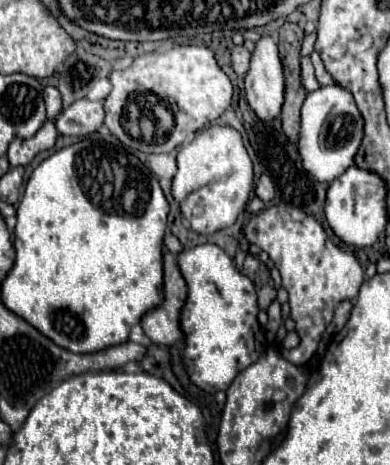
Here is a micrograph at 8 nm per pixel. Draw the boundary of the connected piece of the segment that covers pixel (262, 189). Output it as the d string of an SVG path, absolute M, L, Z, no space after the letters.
M261 174L259 182L257 182L257 188L255 188L255 194L267 204L271 198L273 198L273 182L267 174Z

